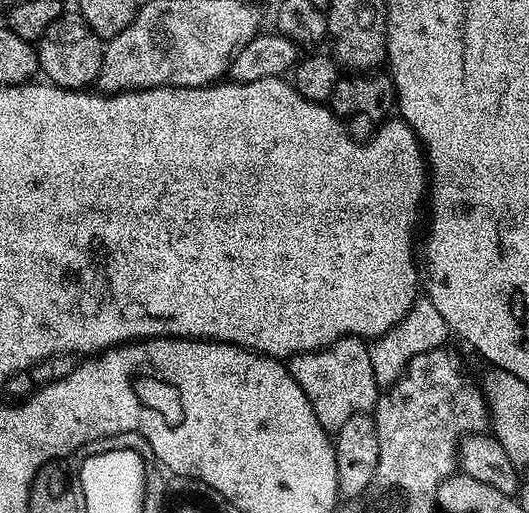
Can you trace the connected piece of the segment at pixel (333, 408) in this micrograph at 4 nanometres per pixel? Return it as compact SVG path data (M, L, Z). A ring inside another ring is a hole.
M343 337L331 347L289 356L288 366L290 376L304 389L316 421L328 433L338 432L351 417L373 412L378 406L380 388L373 376L370 351L361 338Z

